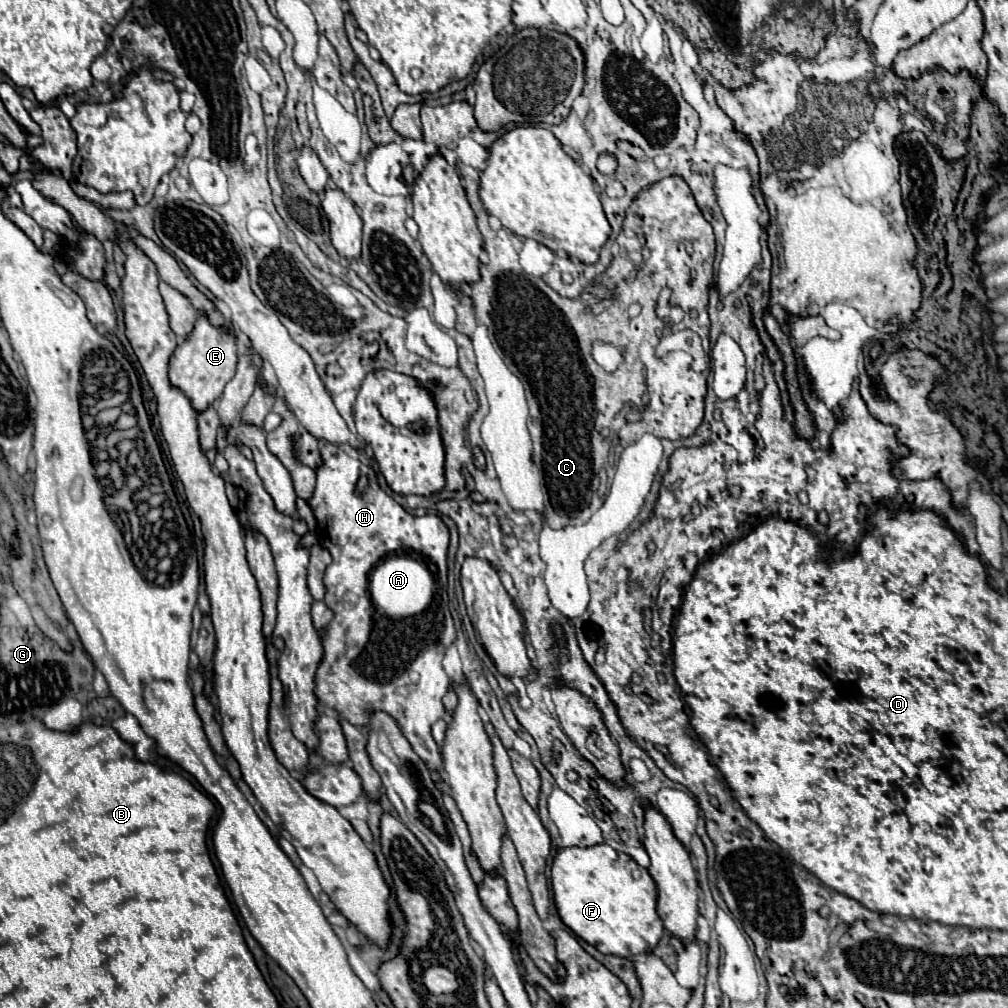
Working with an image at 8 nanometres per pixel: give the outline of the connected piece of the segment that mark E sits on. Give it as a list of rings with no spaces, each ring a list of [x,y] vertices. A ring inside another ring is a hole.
[[[200,313],[192,333],[176,347],[170,357],[170,383],[182,389],[192,401],[196,411],[204,411],[216,397],[222,395],[224,385],[234,377],[238,363],[238,345],[234,339],[234,329],[230,325],[216,327],[206,315]]]

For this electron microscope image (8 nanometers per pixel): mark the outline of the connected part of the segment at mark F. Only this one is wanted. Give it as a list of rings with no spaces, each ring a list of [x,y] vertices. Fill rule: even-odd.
[[[608,843],[568,847],[554,857],[550,873],[560,919],[600,953],[630,957],[650,953],[658,945],[664,923],[656,911],[656,883],[630,855],[616,851]]]

